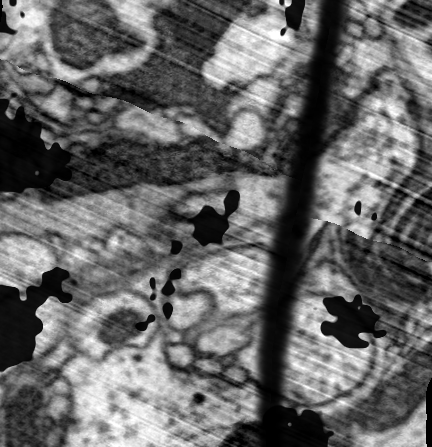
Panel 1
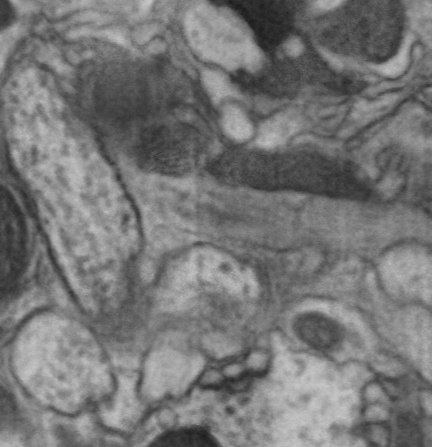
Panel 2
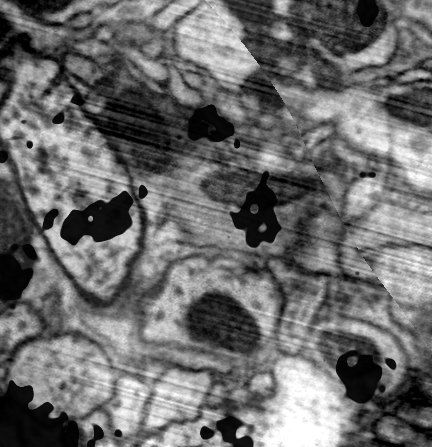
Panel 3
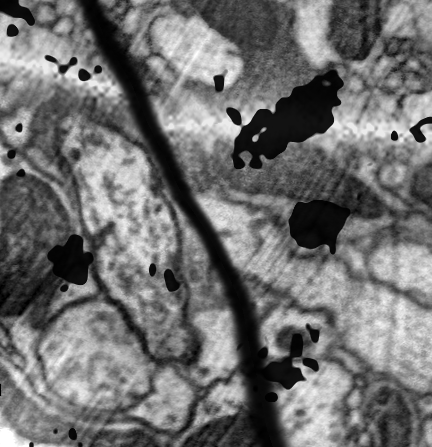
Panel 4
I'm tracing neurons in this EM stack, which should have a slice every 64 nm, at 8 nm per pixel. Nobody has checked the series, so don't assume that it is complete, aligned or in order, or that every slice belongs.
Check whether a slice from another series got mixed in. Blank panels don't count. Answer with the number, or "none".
none

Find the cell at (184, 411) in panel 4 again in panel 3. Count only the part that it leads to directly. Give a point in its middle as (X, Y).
(127, 411)

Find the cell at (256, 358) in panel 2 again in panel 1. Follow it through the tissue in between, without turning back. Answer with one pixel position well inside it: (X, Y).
(180, 355)

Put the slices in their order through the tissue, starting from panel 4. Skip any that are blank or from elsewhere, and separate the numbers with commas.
4, 1, 2, 3

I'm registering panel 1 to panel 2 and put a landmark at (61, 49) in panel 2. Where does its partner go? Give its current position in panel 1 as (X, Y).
(352, 51)

